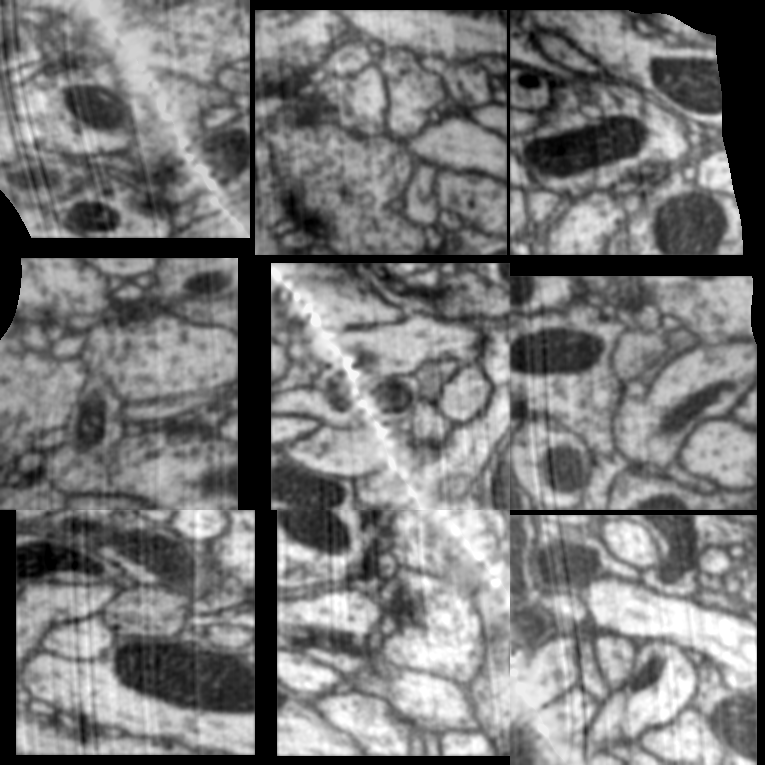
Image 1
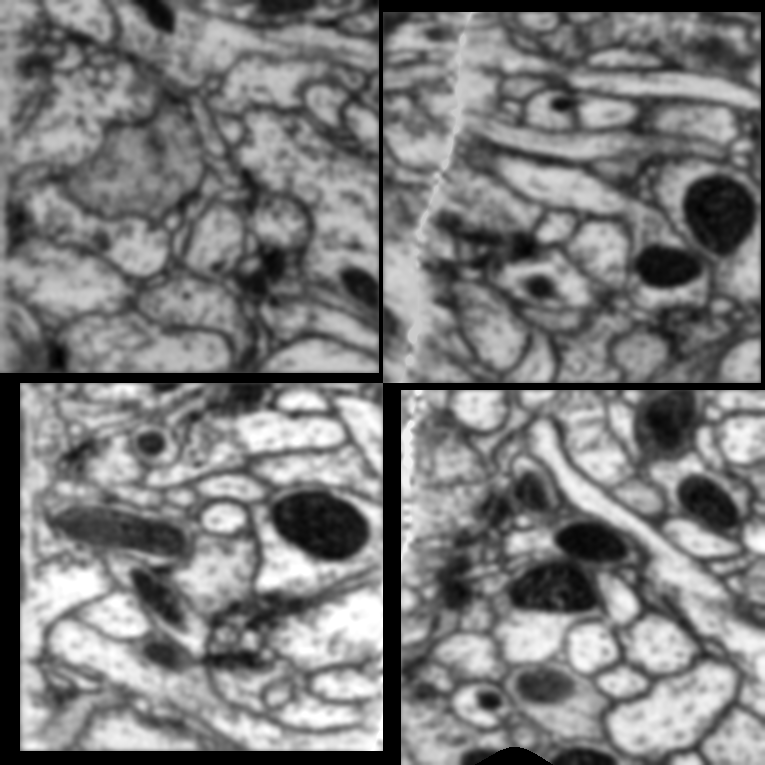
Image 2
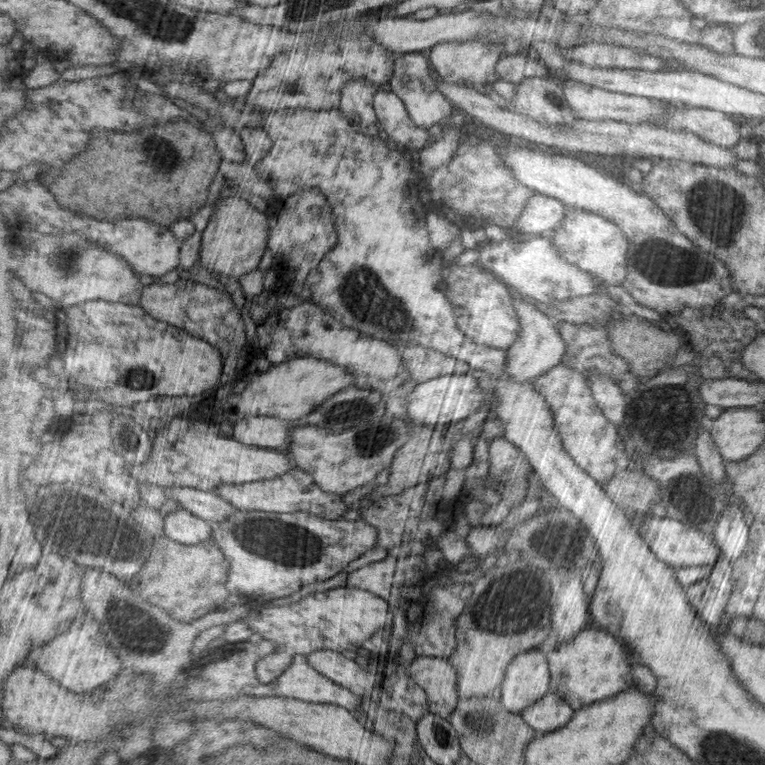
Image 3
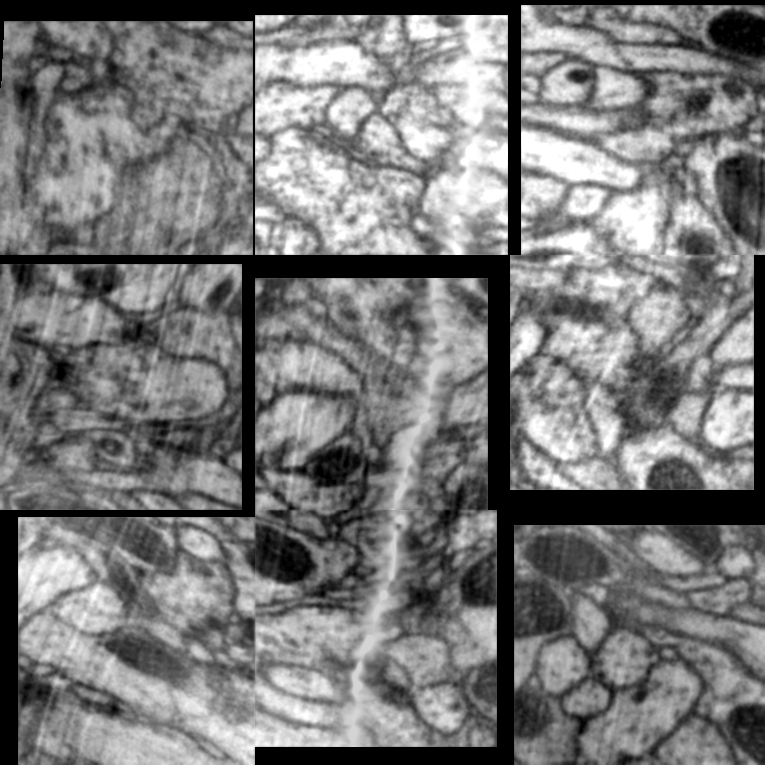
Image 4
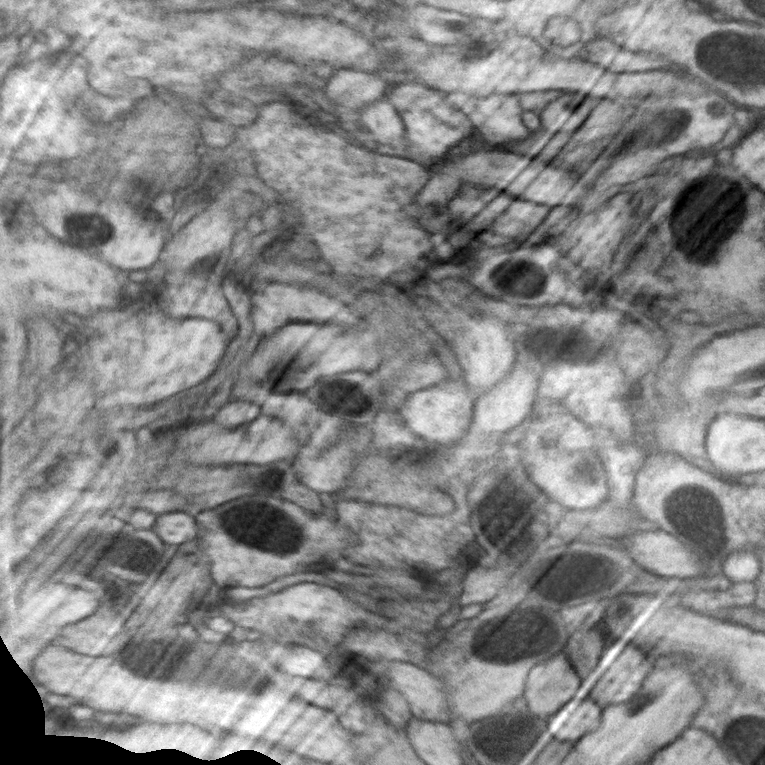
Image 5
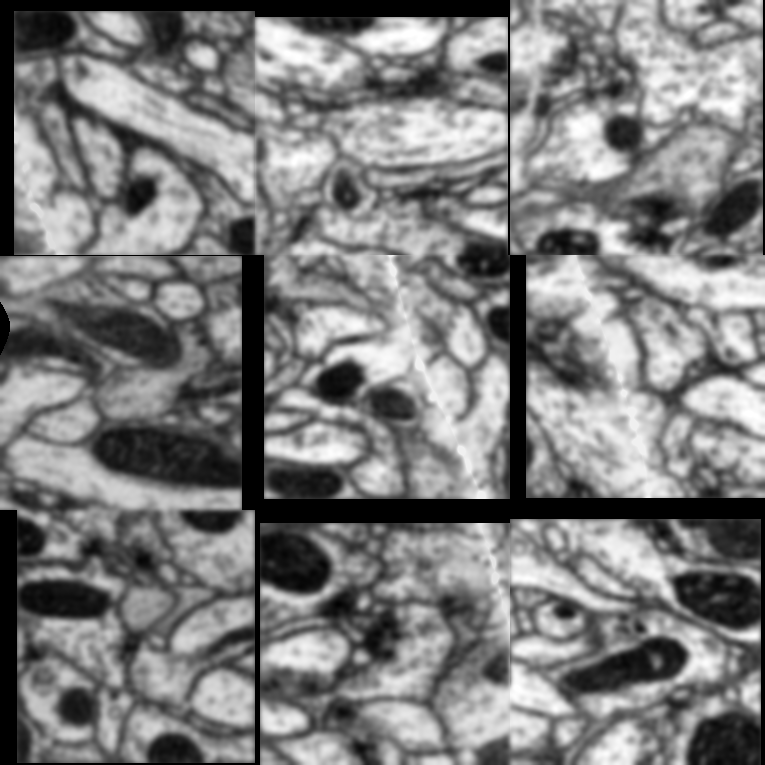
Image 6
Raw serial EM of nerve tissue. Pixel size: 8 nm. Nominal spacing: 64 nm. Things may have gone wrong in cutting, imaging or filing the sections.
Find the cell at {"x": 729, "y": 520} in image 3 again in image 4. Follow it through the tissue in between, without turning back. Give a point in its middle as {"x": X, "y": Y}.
{"x": 736, "y": 562}

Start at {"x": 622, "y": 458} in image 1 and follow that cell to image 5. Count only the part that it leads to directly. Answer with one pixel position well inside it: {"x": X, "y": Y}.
{"x": 623, "y": 460}

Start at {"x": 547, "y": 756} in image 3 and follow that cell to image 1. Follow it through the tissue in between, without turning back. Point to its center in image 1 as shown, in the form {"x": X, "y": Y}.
{"x": 664, "y": 684}

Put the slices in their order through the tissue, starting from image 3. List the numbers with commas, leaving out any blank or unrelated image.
3, 2, 4, 5, 6, 1

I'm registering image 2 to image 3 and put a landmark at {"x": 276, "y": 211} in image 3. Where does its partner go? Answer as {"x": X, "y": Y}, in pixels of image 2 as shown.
{"x": 255, "y": 203}

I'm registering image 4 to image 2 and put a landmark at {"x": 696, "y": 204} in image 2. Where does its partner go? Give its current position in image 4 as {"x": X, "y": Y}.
{"x": 725, "y": 181}

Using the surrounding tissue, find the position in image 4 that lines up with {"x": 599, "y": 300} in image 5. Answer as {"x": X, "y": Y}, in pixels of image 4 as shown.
{"x": 627, "y": 262}

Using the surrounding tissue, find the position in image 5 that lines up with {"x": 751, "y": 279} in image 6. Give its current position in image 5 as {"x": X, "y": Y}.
{"x": 511, "y": 66}

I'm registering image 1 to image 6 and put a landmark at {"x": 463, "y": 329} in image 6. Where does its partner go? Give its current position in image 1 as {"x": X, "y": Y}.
{"x": 504, "y": 345}

